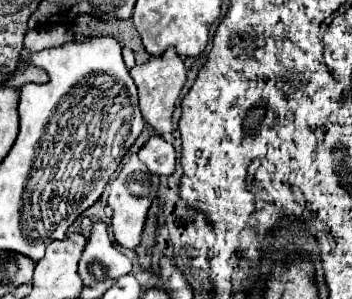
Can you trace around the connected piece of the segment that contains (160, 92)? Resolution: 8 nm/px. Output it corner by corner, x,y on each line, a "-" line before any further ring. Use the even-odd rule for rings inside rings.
172,47
168,51
164,51
164,55
160,57
150,57
146,63
142,65
134,65
130,69
130,77
134,79
136,87
138,87
138,97
140,97
140,111
142,117
164,137
172,133
172,113
174,113
174,105
176,99
180,95
180,89
186,83
186,69
184,63
180,59
180,55
176,55
176,51
172,51

